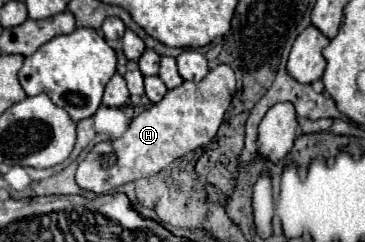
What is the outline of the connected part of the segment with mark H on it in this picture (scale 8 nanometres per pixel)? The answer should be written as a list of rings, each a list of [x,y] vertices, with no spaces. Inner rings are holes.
[[[218,64],[200,82],[182,82],[178,88],[168,90],[168,94],[160,102],[156,102],[148,110],[140,112],[128,124],[126,132],[120,138],[116,138],[112,142],[110,140],[98,142],[88,152],[88,156],[80,162],[80,166],[76,170],[78,186],[84,188],[84,190],[90,190],[94,194],[106,194],[106,192],[112,192],[114,188],[118,188],[118,186],[122,186],[126,182],[154,176],[160,170],[164,170],[170,162],[184,156],[186,152],[192,152],[192,150],[196,150],[200,146],[208,144],[216,136],[216,132],[218,132],[218,128],[222,124],[224,112],[228,110],[234,92],[236,92],[236,76],[234,76],[234,70],[228,64]]]

